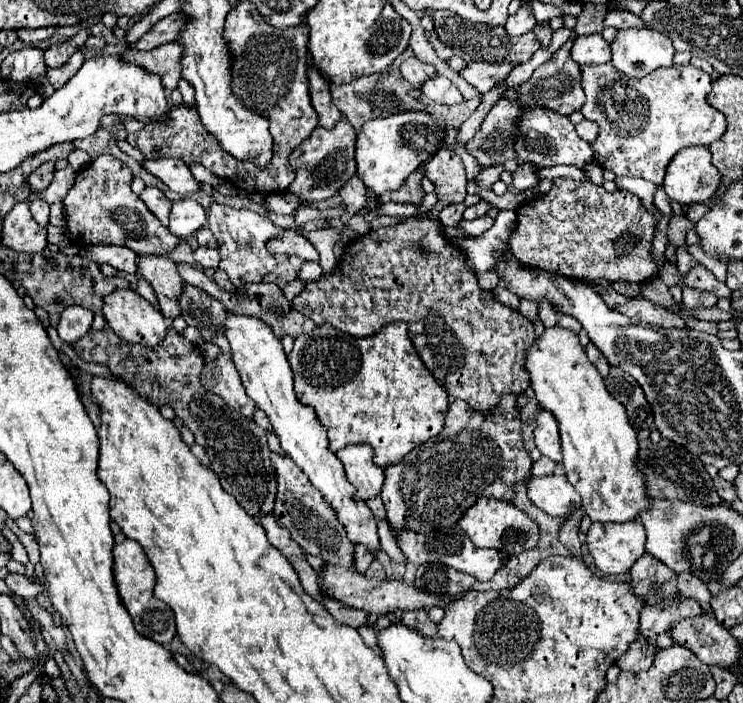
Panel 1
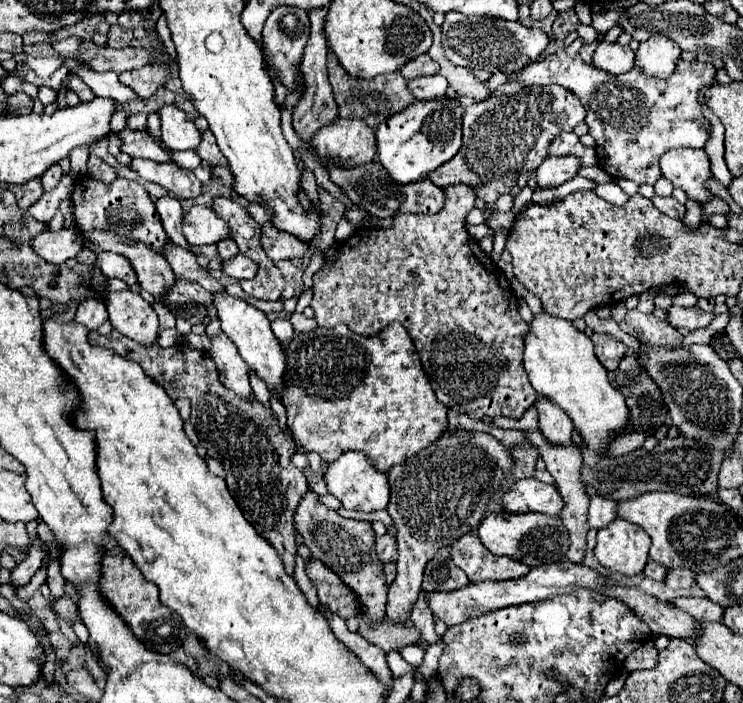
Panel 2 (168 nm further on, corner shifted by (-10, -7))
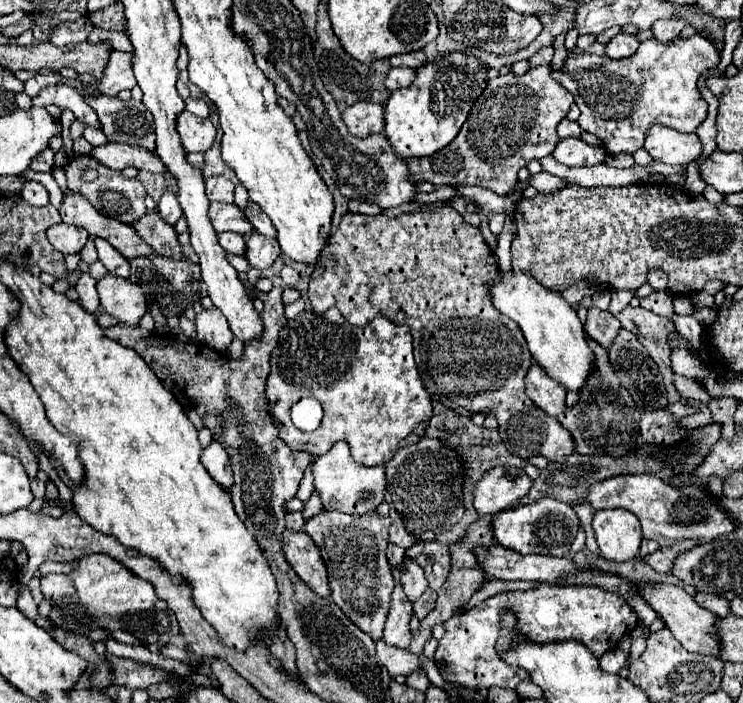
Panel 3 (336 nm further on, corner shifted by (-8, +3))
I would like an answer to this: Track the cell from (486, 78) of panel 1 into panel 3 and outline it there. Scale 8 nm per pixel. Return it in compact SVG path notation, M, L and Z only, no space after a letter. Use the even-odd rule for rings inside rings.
M698 34L686 40L676 38L670 46L650 38L640 44L634 56L622 60L596 54L568 54L560 70L552 68L552 78L574 94L576 106L582 112L578 118L580 128L594 134L608 156L616 156L640 150L646 140L646 130L654 124L678 132L696 132L708 110L696 82L718 60L716 46Z

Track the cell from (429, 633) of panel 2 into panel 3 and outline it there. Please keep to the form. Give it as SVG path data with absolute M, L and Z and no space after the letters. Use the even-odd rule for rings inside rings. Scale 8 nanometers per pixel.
M406 560L400 566L392 566L392 574L394 574L394 578L400 580L410 602L416 602L428 590L426 576L414 560ZM402 568L406 568L406 570L402 570Z

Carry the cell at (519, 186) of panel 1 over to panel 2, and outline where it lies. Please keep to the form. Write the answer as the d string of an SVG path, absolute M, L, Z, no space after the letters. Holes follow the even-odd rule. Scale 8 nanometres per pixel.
M548 156L548 160L538 166L536 178L540 186L560 186L574 178L580 168L582 162L578 160L578 156Z

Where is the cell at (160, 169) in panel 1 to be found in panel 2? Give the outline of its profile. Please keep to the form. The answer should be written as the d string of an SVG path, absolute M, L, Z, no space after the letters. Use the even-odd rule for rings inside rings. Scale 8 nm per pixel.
M134 158L130 168L144 180L154 182L168 190L168 194L176 198L196 198L200 194L200 180L194 176L192 170L184 170L174 162L154 162Z

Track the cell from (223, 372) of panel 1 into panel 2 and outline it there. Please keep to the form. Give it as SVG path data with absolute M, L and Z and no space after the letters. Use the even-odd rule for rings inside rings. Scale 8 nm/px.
M224 332L210 338L208 354L216 362L216 368L220 372L220 382L228 390L234 390L238 396L244 396L244 398L252 396L252 388L248 382L248 366L240 358L238 348Z

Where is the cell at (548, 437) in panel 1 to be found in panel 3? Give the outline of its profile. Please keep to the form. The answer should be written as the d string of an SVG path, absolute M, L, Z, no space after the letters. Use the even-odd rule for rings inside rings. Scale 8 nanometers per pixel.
M532 364L526 376L526 394L528 398L546 414L560 416L566 410L566 390L558 382L550 380L540 366Z

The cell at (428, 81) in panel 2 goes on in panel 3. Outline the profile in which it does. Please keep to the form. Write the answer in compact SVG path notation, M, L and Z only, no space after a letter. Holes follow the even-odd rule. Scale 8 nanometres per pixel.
M392 68L386 78L386 88L392 92L396 88L410 86L416 78L416 68Z

